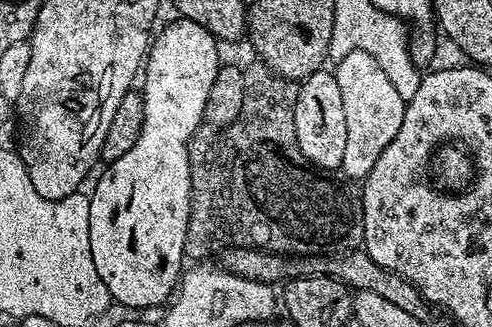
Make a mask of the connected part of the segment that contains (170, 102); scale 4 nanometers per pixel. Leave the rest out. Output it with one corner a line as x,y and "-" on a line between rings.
179,16
176,22
171,22
163,31
154,35
153,41
147,51
146,59
141,67
141,93
143,95
143,123
141,132
137,136
137,144
125,152
116,162
110,163
106,167
107,171
95,182
95,191
90,191
89,197
89,248
93,252
93,268
97,268
97,276
105,284
107,291
111,293
112,299
116,303
128,306
131,310
151,310
154,306
159,306
163,301
176,293
179,279
185,269
185,240
187,239
187,225
189,224
189,212
191,211
191,169
189,168
189,148
191,140
199,133
204,125
203,113
205,112
205,100
209,97
209,92
213,88
213,80
217,80
217,72
221,65
219,59
220,43
201,24
193,24
193,20

